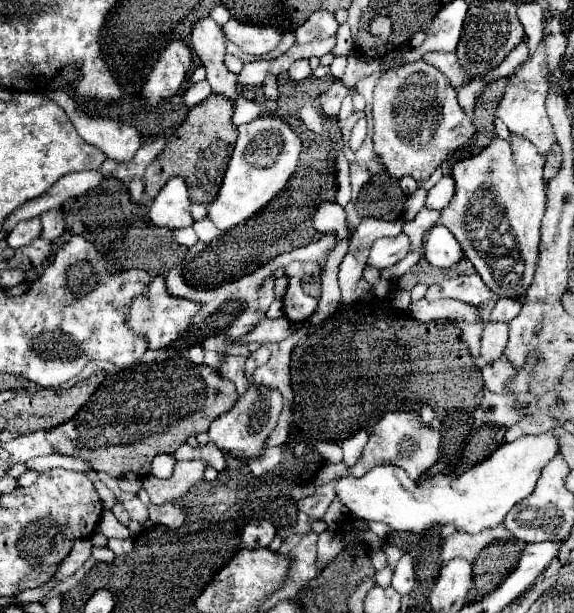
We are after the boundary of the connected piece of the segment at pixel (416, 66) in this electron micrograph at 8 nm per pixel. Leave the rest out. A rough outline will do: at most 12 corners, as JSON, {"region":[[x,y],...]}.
{"region":[[439,69],[381,73],[373,151],[429,179],[475,125]]}

